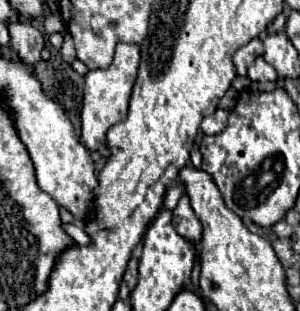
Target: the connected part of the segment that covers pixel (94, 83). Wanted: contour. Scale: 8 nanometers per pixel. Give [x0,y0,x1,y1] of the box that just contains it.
[81,44,139,152]

